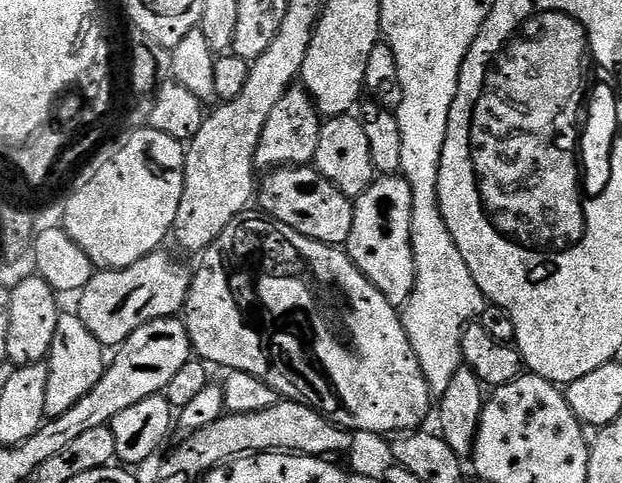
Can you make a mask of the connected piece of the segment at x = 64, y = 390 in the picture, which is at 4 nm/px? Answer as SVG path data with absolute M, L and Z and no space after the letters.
M63 311L59 315L56 322L56 338L52 338L48 357L48 390L44 397L44 410L47 417L53 418L72 410L76 406L76 402L80 402L80 398L84 398L101 382L108 363L108 356L102 352L105 352L103 344L92 334L92 330L88 330L88 326L84 326L84 322L79 316L73 311Z

